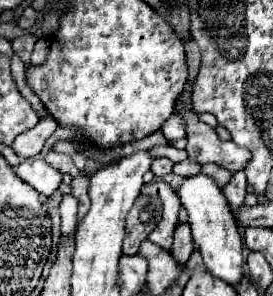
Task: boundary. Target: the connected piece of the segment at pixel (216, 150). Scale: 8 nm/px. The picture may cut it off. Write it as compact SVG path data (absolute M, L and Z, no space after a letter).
M189 82L175 102L175 114L183 120L187 128L187 152L191 160L199 164L215 162L231 172L245 168L245 162L251 158L249 150L233 142L221 142L215 130L199 120L197 112L193 110L193 92Z

